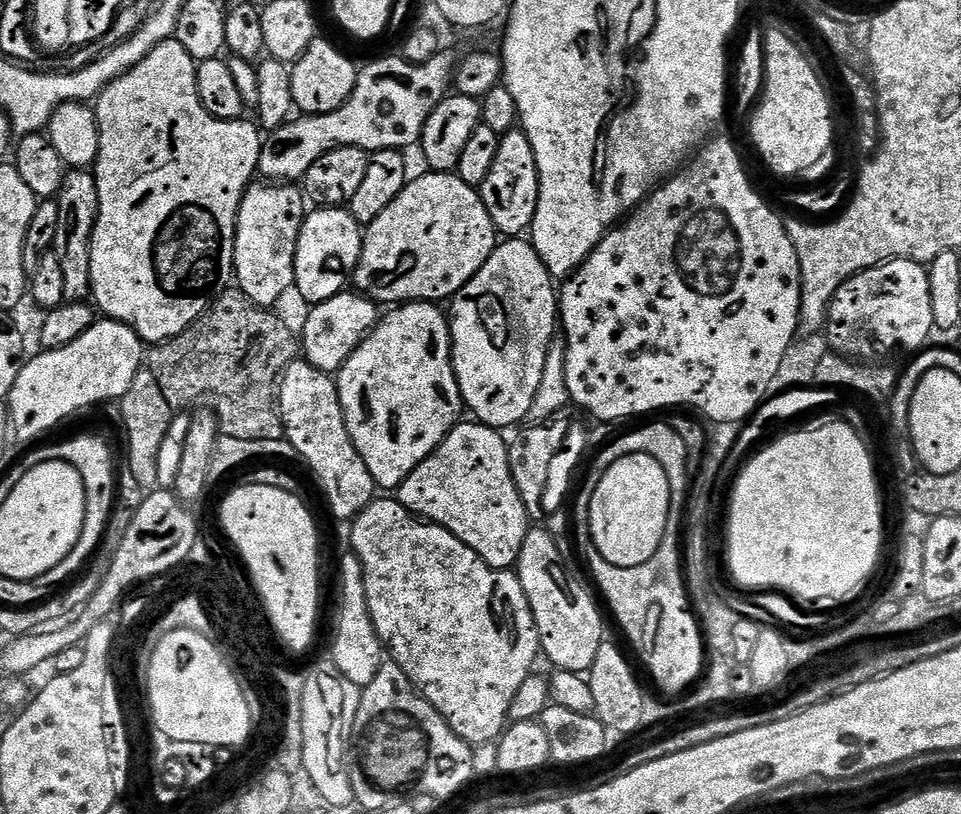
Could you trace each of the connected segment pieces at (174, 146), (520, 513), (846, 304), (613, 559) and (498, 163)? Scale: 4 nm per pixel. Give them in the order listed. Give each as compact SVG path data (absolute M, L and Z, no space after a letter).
M174 38L162 41L130 71L109 82L94 101L100 137L98 158L94 165L94 175L98 182L98 218L94 222L94 234L90 242L91 299L107 319L130 326L148 346L160 344L185 332L201 314L211 308L213 300L229 291L234 280L234 242L238 210L248 185L253 183L258 172L261 129L253 121L252 125L248 118L219 120L211 116L206 106L202 106L202 98L198 98L196 65L197 61L193 60L190 54L186 54L186 46L182 46Z
M479 422L464 423L457 423L448 437L401 482L398 499L400 505L412 513L413 517L450 530L454 538L470 546L470 550L474 550L474 554L478 554L478 558L482 558L482 562L486 562L491 568L508 570L519 558L522 542L526 542L530 517L512 477L508 445L499 431Z
M889 260L852 276L830 302L827 332L832 347L829 349L835 355L859 357L864 362L880 362L883 356L895 352L919 353L929 343L928 335L934 332L927 267L913 260Z
M630 454L626 458L616 460L614 466L606 470L602 482L598 482L598 490L594 490L594 498L588 504L588 521L592 531L592 544L614 566L633 568L642 566L642 562L656 553L664 537L670 514L670 482L666 482L666 470L654 462L646 454Z
M509 130L501 135L494 166L490 166L490 174L486 174L486 182L482 182L478 191L501 237L516 238L531 229L538 210L540 175L534 150L523 130Z

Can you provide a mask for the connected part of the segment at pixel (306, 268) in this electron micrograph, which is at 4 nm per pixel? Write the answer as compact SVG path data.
M317 207L312 211L305 215L304 225L298 234L294 262L294 292L295 295L300 295L308 306L326 302L349 287L364 245L362 225L354 219L347 207Z

